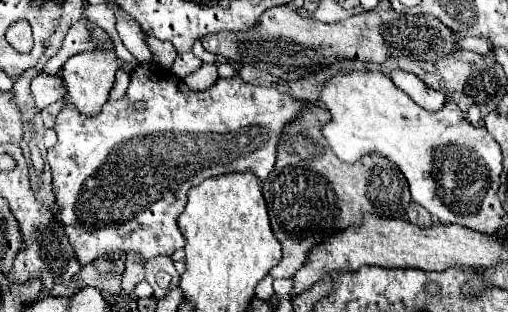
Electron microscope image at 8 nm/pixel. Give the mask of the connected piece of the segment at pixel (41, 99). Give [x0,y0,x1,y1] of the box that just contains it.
[32,73,64,109]

